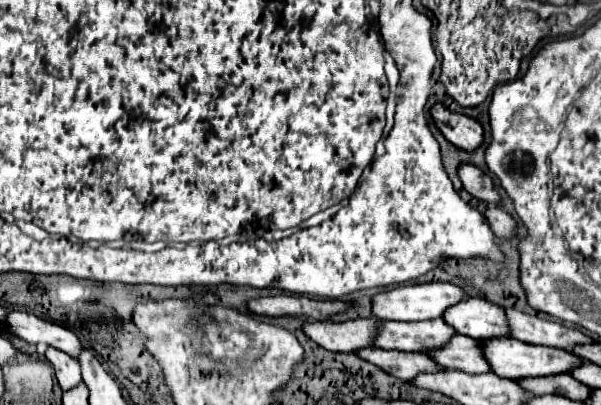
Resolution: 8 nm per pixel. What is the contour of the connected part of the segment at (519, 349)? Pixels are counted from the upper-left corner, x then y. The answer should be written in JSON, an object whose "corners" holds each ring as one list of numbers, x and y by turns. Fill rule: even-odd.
{"corners":[[488,338,480,342,482,354,490,366,490,370,502,378,518,380,518,378,528,378,528,376,552,376,560,372,568,372,570,368,580,364,580,358,558,348,548,348,548,346,534,346,534,344,524,344,514,338]]}

